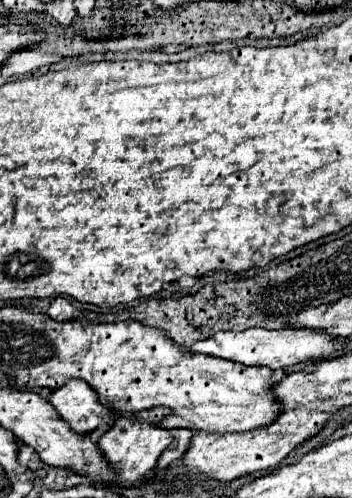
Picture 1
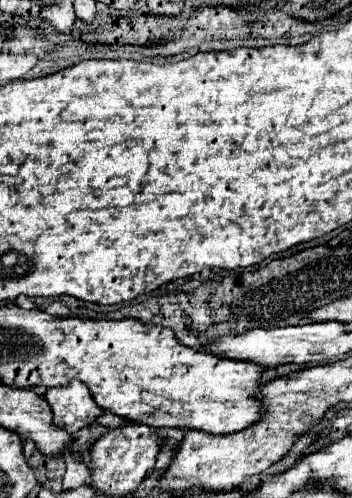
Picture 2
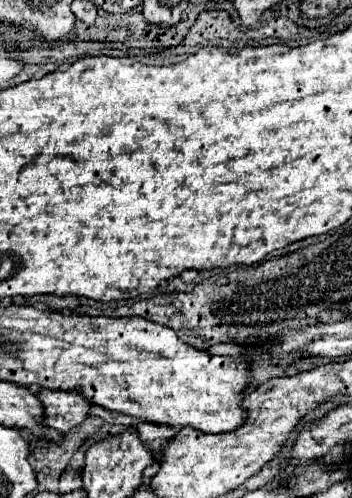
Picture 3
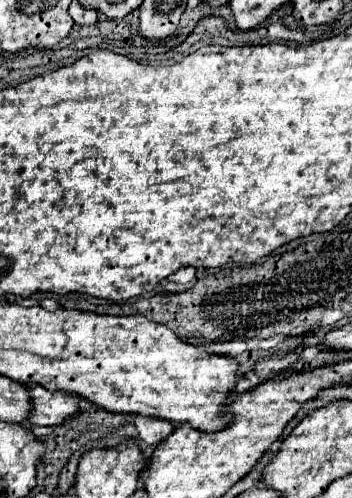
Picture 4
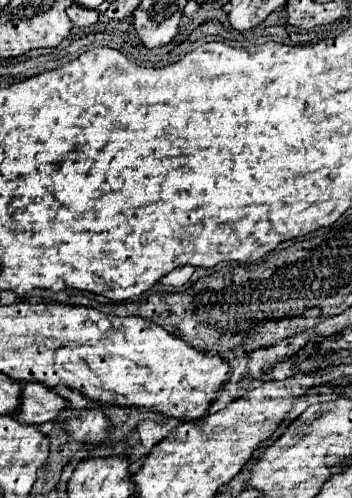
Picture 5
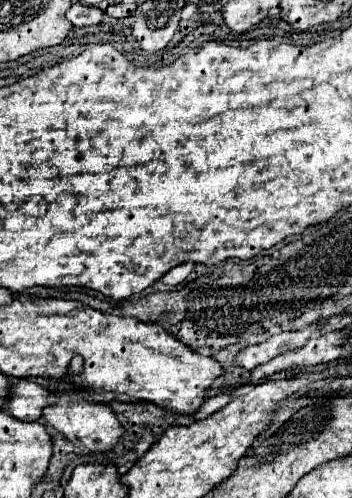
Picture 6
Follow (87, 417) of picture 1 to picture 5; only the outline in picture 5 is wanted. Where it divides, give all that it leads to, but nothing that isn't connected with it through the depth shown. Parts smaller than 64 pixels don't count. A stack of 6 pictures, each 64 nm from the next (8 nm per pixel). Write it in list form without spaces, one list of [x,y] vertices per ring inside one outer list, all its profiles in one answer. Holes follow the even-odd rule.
[[[30,382],[22,386],[22,404],[14,418],[20,424],[38,426],[44,422],[54,422],[64,408],[68,408],[68,400],[64,400],[44,384]]]

